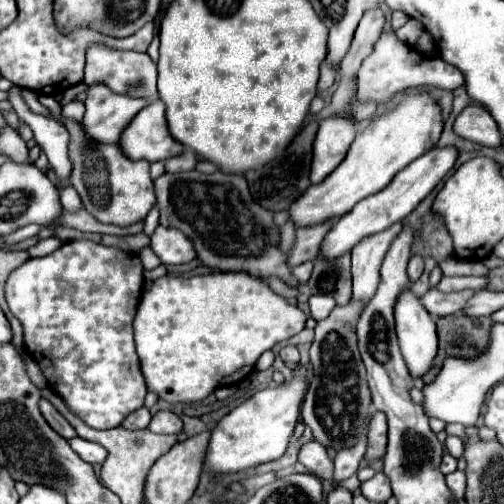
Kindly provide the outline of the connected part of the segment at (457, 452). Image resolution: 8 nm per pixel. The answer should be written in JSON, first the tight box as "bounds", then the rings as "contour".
{"bounds":[446,436,464,458],"contour":[[[448,436],[446,438],[446,450],[448,450],[450,456],[460,458],[462,456],[462,448],[464,448],[464,444],[462,444],[460,438],[456,438],[456,436]]]}

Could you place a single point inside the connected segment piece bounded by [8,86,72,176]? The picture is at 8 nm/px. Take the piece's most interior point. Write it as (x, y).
(53, 138)

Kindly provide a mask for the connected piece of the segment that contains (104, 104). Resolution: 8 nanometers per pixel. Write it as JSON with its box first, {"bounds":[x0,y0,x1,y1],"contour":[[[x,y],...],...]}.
{"bounds":[82,86,148,144],"contour":[[[106,86],[90,88],[82,120],[86,138],[98,144],[114,144],[120,138],[120,132],[128,126],[128,120],[132,120],[144,104],[148,104],[144,98],[120,96]]]}

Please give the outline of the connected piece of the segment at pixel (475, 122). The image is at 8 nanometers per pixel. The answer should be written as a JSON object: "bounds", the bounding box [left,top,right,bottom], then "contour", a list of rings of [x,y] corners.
{"bounds":[454,106,500,146],"contour":[[[468,106],[464,108],[454,120],[454,134],[484,146],[500,146],[500,132],[490,116],[490,112],[482,106]]]}

